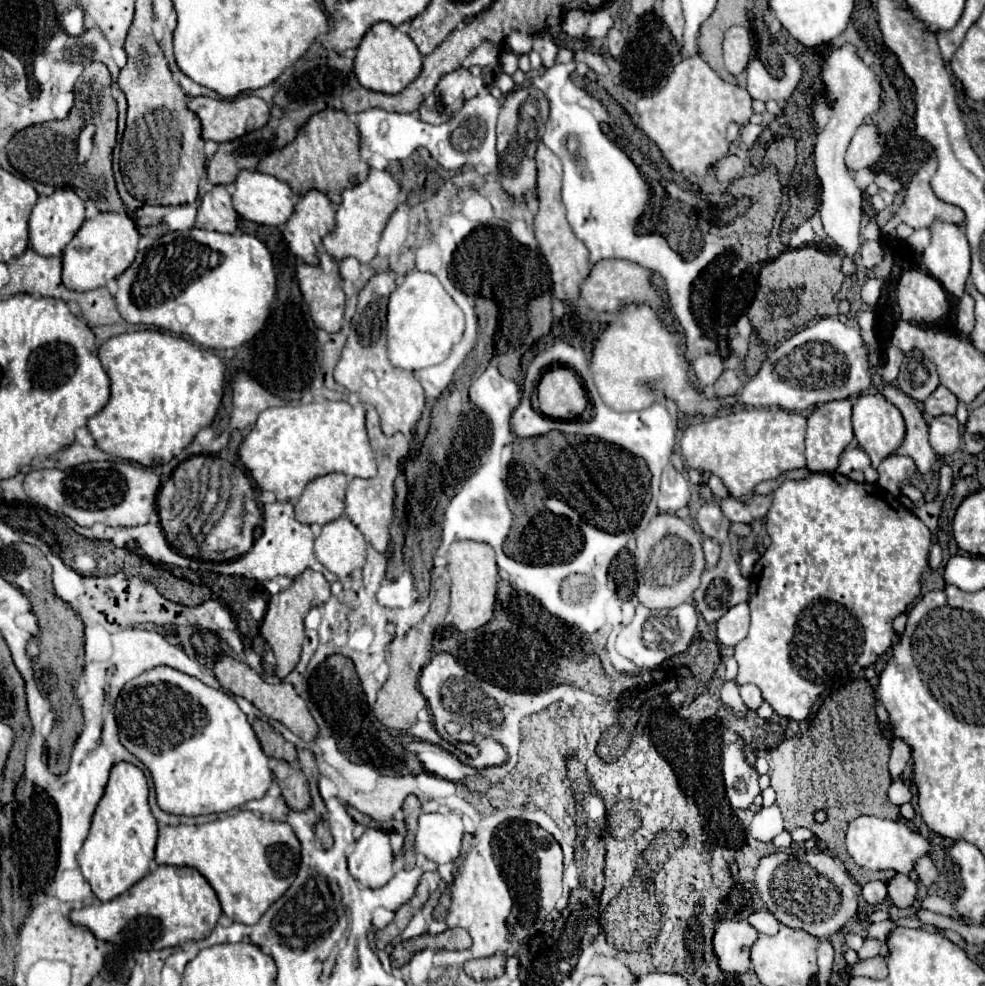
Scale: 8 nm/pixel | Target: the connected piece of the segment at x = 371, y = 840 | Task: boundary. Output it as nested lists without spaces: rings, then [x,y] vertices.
[[[367,828],[367,832],[355,842],[347,860],[351,876],[365,888],[381,888],[395,874],[389,834],[383,830]]]

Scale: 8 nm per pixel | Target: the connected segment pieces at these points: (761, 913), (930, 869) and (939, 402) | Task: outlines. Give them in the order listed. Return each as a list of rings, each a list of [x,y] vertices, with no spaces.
[[[755,910],[755,912],[751,912],[749,918],[747,918],[747,922],[749,922],[757,932],[769,934],[769,936],[777,934],[779,928],[781,928],[781,924],[779,924],[779,922],[773,918],[773,914],[769,914],[767,910]]]
[[[929,856],[919,858],[917,864],[915,864],[915,870],[917,870],[919,880],[921,880],[923,886],[931,886],[931,884],[935,884],[937,878],[939,878],[939,870],[937,870],[937,866],[931,862]]]
[[[945,386],[937,388],[933,392],[933,396],[929,396],[929,400],[927,400],[927,412],[933,416],[955,414],[955,408],[957,408],[957,398]]]

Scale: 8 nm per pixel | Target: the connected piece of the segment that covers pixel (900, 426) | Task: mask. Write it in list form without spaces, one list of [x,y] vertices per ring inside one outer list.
[[[861,394],[853,404],[853,432],[859,442],[859,446],[869,454],[872,466],[877,468],[881,460],[885,460],[903,440],[905,436],[905,422],[901,412],[887,402],[881,394]]]

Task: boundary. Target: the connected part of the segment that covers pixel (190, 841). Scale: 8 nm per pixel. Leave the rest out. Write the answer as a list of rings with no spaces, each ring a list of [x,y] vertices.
[[[249,810],[201,826],[161,826],[155,848],[157,864],[199,870],[217,892],[223,912],[241,924],[255,924],[285,894],[299,868],[299,840],[289,824],[265,822]]]

